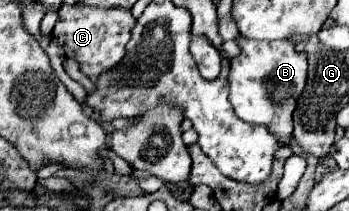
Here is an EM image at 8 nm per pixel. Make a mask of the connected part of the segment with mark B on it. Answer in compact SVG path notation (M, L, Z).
M236 39L242 53L232 59L230 67L230 103L236 115L254 125L266 127L276 135L284 145L292 141L292 113L296 109L296 99L300 97L306 85L308 63L304 51L298 53L294 45L286 41L254 41L254 39Z

